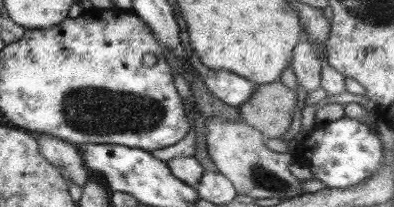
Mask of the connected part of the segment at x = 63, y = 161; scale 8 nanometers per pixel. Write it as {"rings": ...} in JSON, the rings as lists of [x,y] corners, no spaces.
{"rings":[[[36,132],[33,135],[37,140],[39,153],[46,162],[56,168],[67,182],[83,187],[91,176],[82,162],[79,146],[48,133]]]}

